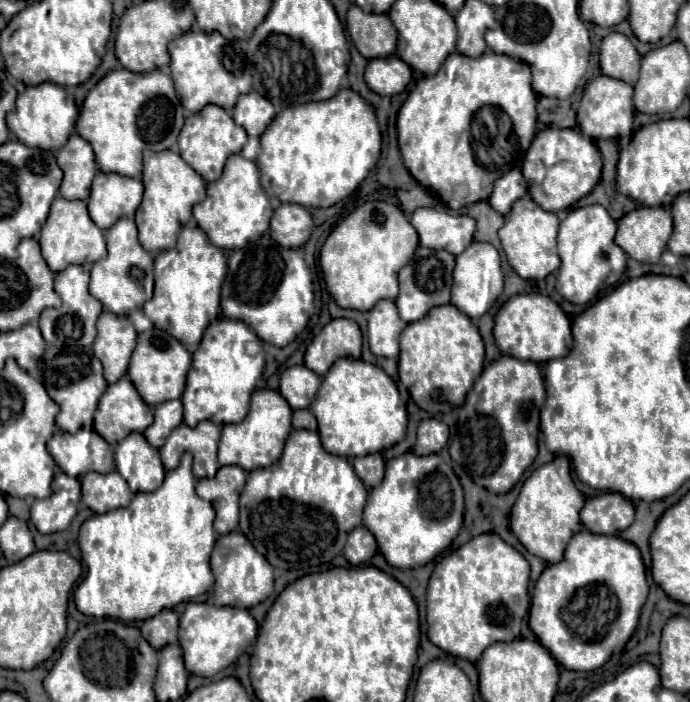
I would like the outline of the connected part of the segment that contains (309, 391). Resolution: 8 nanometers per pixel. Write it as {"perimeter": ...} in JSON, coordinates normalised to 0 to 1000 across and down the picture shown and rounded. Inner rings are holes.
{"perimeter":[[[422,521],[407,533],[404,558],[407,564],[413,564],[425,584],[433,584],[445,581],[454,573],[454,564],[459,561],[462,550],[465,538],[454,527],[442,521]]]}

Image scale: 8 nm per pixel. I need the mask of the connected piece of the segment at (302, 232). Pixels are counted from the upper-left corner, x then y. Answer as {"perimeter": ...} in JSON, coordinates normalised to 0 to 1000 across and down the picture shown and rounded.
{"perimeter":[[[407,291],[393,311],[393,339],[410,353],[439,350],[454,330],[451,305],[433,291]]]}

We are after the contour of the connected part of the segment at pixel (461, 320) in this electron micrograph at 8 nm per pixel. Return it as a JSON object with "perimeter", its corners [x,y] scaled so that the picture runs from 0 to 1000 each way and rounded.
{"perimeter":[[[657,433],[625,439],[616,453],[590,462],[578,479],[578,490],[578,560],[584,568],[584,556],[590,556],[594,568],[622,590],[642,590],[668,578],[700,527],[703,493],[697,476],[680,450],[662,444]]]}

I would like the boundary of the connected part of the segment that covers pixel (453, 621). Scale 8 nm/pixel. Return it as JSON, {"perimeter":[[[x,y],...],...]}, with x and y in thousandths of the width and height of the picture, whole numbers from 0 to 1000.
{"perimeter":[[[714,758],[686,764],[674,772],[662,786],[642,792],[619,835],[619,892],[622,912],[639,926],[674,937],[680,943],[691,943],[703,923],[717,915],[738,915],[752,909],[755,883],[767,872],[767,801],[758,795],[752,783],[735,775]]]}

